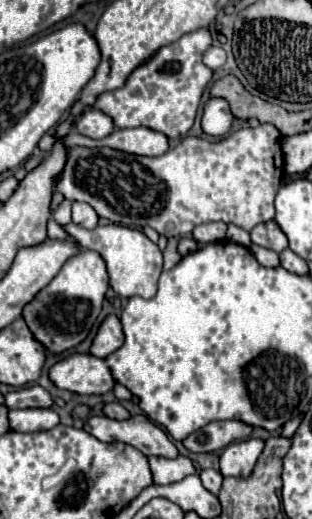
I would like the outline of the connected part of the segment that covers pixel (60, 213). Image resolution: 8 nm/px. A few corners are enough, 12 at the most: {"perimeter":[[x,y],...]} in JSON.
{"perimeter":[[71,201],[59,205],[53,213],[59,225],[71,223]]}

